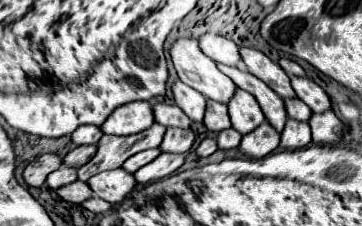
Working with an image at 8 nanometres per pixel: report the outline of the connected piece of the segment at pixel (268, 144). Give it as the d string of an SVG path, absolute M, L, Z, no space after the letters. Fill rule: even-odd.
M264 121L254 131L250 131L248 135L242 137L238 149L252 159L262 159L262 157L270 155L272 151L276 151L278 143L280 143L280 133L276 133L272 129L272 125L268 125L268 121Z

